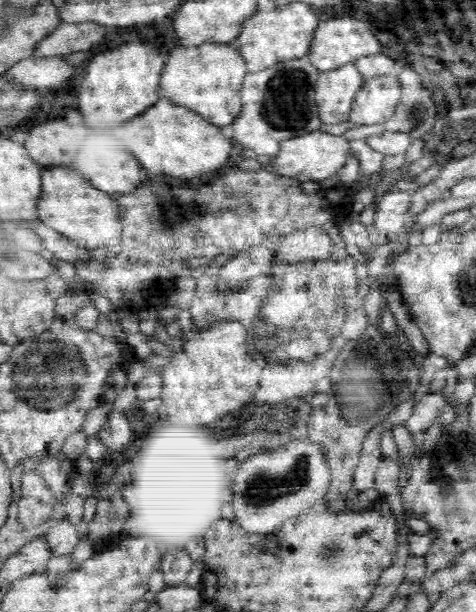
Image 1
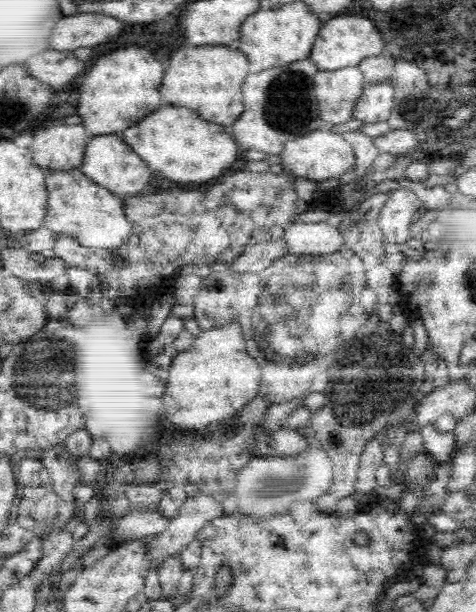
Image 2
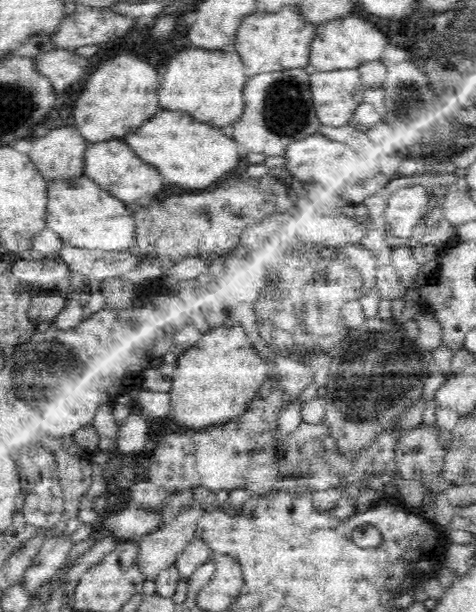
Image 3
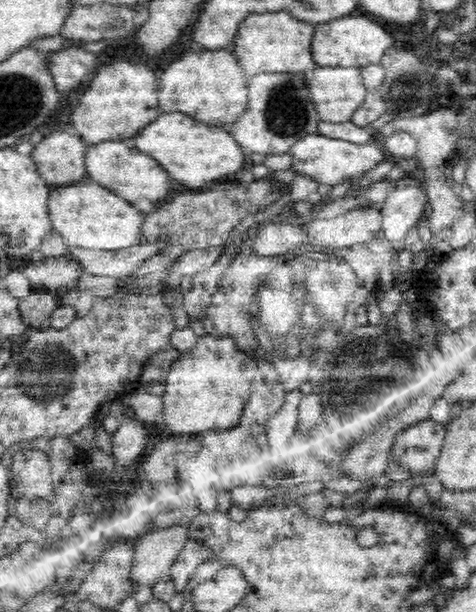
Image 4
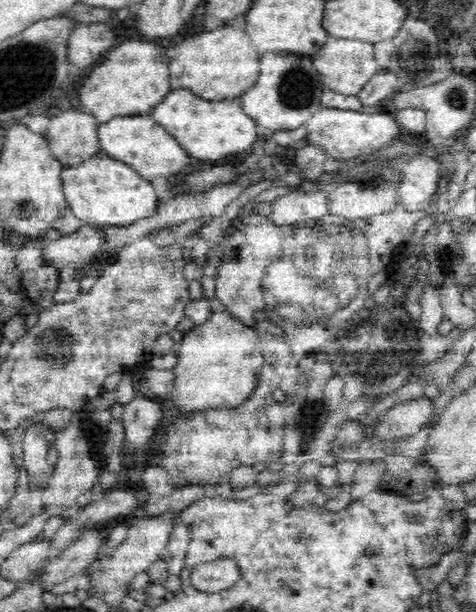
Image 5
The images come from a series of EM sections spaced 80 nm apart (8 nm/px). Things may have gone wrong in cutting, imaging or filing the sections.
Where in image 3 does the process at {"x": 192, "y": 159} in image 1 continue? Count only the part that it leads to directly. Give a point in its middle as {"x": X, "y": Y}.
{"x": 193, "y": 155}

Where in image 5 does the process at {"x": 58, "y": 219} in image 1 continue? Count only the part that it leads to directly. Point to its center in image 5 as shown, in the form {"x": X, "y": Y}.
{"x": 105, "y": 191}

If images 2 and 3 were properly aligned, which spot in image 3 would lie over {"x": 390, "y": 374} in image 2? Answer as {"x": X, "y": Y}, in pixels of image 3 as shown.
{"x": 394, "y": 371}

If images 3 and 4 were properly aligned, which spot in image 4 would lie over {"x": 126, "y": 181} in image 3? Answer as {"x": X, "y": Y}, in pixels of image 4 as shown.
{"x": 125, "y": 180}

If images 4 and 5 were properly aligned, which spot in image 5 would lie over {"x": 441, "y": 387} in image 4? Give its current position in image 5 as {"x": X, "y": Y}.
{"x": 441, "y": 368}

